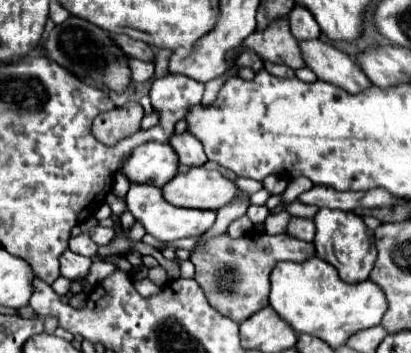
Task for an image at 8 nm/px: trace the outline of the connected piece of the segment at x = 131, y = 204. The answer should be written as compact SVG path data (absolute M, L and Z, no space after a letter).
M131 183L127 193L127 209L133 213L135 221L139 221L149 235L153 235L159 241L175 241L181 237L195 237L205 233L215 223L215 211L201 211L201 209L179 209L165 201L161 189L153 185L139 185Z

